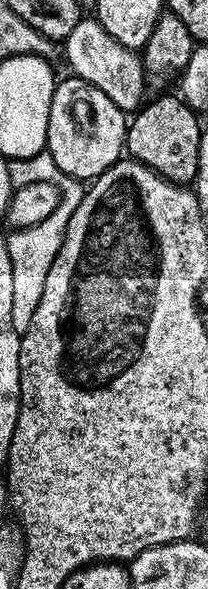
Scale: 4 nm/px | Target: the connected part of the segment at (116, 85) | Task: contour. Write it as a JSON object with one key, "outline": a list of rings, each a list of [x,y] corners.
{"outline":[[[83,17],[77,22],[75,29],[71,29],[63,41],[63,55],[64,51],[71,69],[69,71],[78,79],[89,82],[95,89],[102,90],[121,111],[133,113],[142,106],[141,94],[147,91],[147,84],[140,54],[119,45],[119,41],[115,41],[97,24],[96,18]]]}

